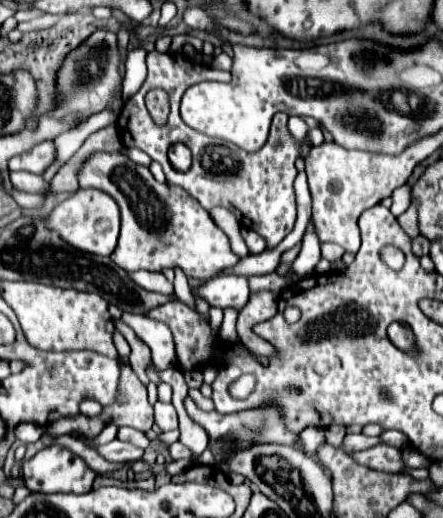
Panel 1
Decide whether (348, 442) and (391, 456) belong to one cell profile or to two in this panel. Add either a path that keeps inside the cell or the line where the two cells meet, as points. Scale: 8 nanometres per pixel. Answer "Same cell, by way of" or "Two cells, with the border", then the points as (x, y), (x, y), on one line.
Two cells, with the border (351, 455), (359, 451), (369, 449), (369, 447), (377, 446), (379, 443), (382, 442)

